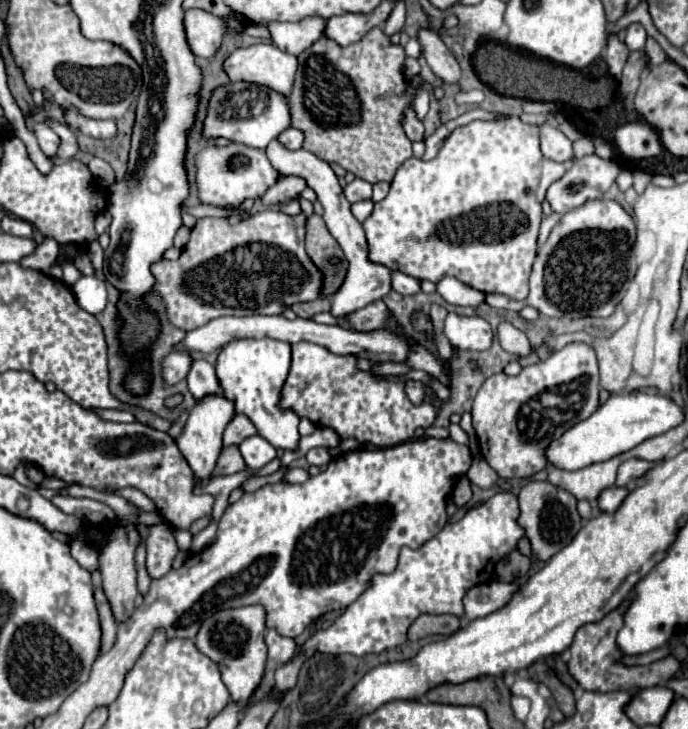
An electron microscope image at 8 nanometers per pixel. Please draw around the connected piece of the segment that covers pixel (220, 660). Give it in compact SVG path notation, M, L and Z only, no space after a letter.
M262 605L220 609L202 621L200 631L194 639L198 651L210 657L218 665L222 673L222 681L228 687L232 701L248 701L262 679L266 665L266 651L268 651L264 643L264 635L266 635L264 617L266 617L266 609Z

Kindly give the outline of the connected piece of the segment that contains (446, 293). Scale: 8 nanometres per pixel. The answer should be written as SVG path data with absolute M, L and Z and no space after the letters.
M442 277L438 283L436 283L436 291L444 297L446 303L450 305L460 305L460 307L466 307L466 305L480 305L484 301L484 293L468 287L466 283L454 279L454 277Z

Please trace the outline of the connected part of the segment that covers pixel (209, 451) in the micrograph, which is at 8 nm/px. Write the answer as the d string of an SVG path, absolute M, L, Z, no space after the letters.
M222 393L206 395L202 399L198 399L194 409L188 415L188 421L176 443L178 443L178 449L182 451L182 455L186 457L186 461L190 463L190 467L194 469L196 477L200 479L200 485L206 485L210 481L210 473L212 473L212 469L216 465L216 457L220 455L220 449L222 449L222 433L234 415L236 415L234 401L226 399Z

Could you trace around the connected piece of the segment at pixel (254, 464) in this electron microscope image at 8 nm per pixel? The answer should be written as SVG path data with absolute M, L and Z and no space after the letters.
M252 435L252 437L244 439L238 447L250 469L260 469L276 457L276 449L260 435Z

